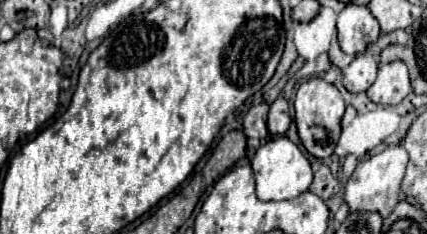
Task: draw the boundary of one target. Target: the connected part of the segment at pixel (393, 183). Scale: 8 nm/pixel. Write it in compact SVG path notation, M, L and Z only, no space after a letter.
M389 145L379 155L373 155L367 161L361 161L345 185L345 203L349 205L349 209L379 211L383 217L387 217L399 201L397 197L401 191L401 179L405 175L407 161L409 161L409 153L401 145Z

